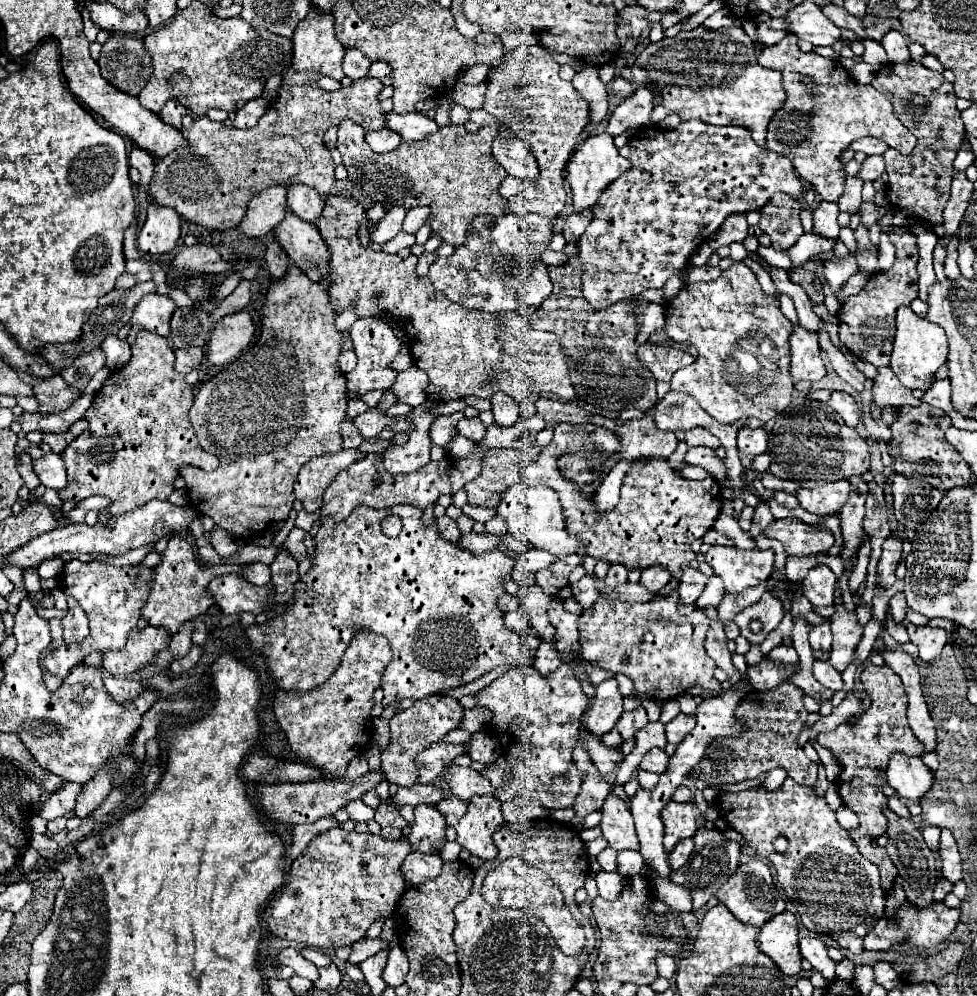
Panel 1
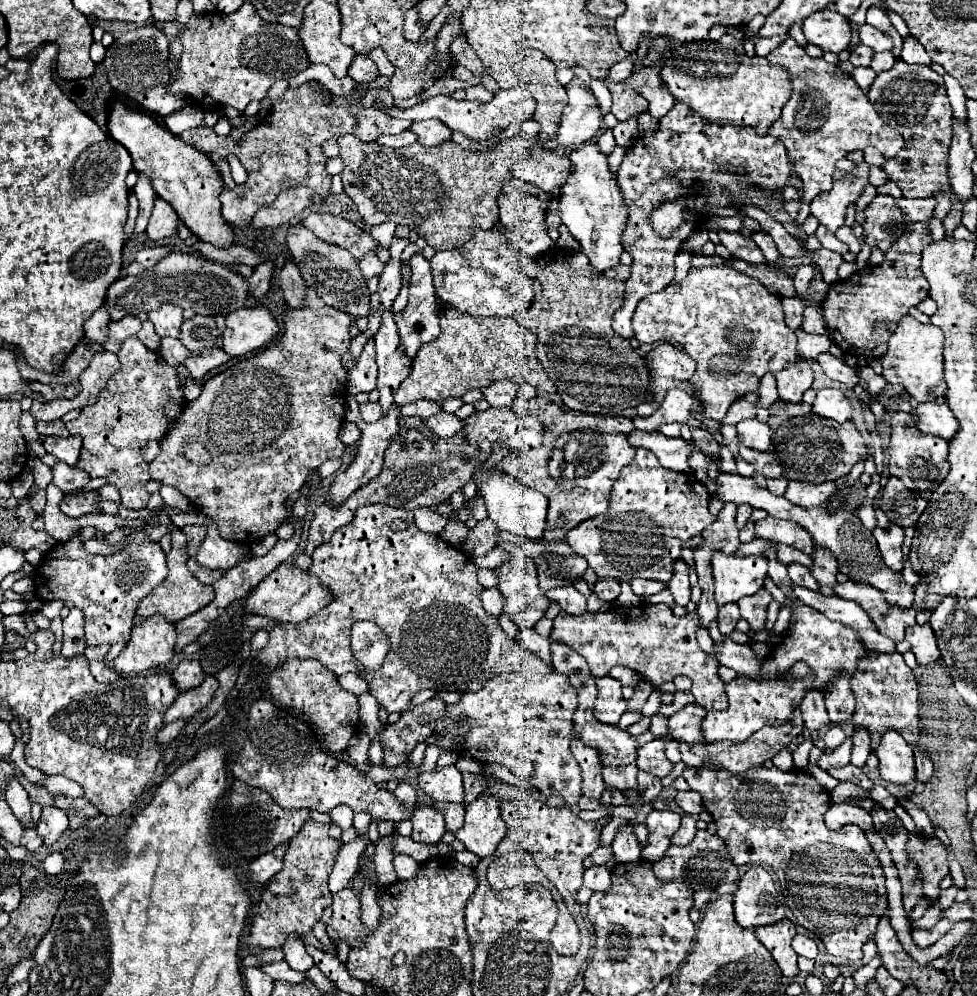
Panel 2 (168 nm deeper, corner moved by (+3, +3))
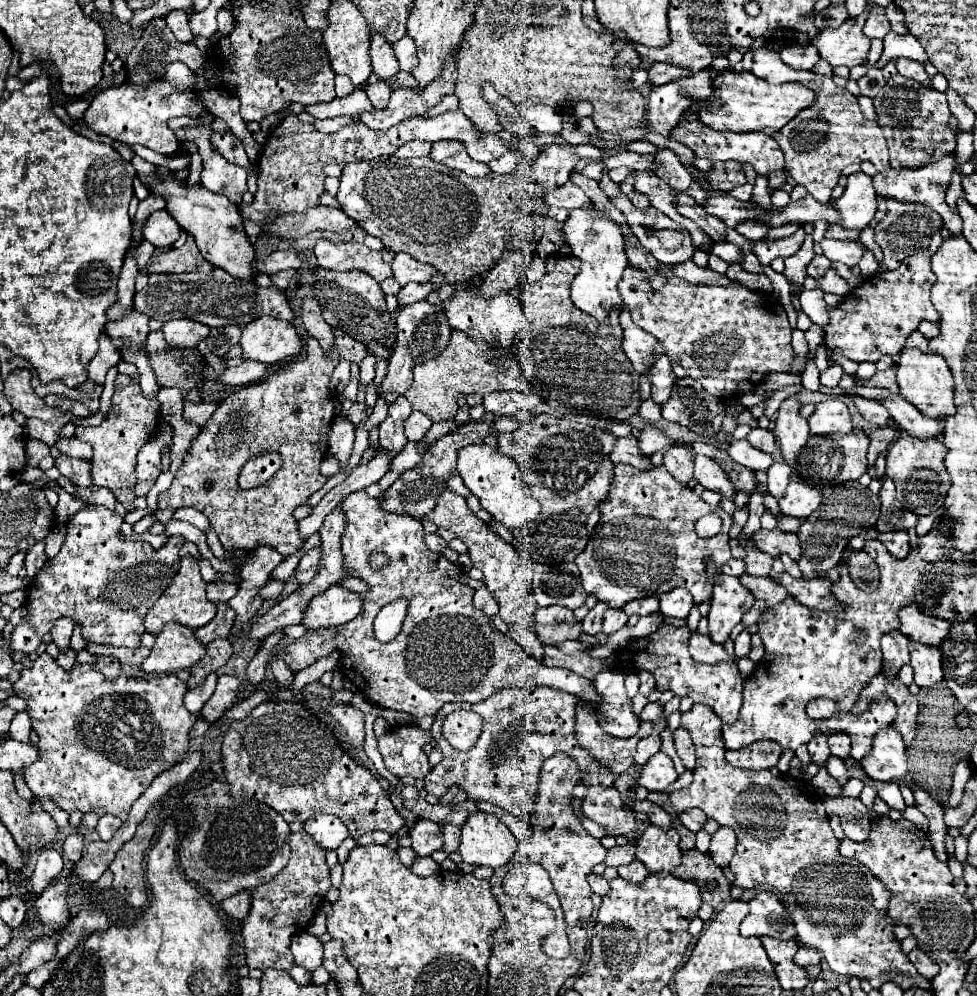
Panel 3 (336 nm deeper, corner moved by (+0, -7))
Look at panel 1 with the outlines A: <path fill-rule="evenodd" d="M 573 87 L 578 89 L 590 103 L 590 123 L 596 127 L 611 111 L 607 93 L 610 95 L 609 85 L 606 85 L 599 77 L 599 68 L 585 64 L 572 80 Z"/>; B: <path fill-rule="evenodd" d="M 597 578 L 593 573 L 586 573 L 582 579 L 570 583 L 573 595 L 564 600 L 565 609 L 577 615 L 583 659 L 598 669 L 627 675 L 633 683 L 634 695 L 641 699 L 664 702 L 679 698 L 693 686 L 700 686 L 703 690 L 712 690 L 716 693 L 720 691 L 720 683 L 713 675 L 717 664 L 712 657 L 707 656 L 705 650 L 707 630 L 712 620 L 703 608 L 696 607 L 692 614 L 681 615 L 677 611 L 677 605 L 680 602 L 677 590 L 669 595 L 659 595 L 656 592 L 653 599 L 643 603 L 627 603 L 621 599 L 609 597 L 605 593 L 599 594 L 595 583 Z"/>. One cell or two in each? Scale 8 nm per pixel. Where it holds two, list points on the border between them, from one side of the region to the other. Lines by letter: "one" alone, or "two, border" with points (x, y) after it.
A: one
B: two, border (600, 594), (587, 607), (584, 607), (572, 595)

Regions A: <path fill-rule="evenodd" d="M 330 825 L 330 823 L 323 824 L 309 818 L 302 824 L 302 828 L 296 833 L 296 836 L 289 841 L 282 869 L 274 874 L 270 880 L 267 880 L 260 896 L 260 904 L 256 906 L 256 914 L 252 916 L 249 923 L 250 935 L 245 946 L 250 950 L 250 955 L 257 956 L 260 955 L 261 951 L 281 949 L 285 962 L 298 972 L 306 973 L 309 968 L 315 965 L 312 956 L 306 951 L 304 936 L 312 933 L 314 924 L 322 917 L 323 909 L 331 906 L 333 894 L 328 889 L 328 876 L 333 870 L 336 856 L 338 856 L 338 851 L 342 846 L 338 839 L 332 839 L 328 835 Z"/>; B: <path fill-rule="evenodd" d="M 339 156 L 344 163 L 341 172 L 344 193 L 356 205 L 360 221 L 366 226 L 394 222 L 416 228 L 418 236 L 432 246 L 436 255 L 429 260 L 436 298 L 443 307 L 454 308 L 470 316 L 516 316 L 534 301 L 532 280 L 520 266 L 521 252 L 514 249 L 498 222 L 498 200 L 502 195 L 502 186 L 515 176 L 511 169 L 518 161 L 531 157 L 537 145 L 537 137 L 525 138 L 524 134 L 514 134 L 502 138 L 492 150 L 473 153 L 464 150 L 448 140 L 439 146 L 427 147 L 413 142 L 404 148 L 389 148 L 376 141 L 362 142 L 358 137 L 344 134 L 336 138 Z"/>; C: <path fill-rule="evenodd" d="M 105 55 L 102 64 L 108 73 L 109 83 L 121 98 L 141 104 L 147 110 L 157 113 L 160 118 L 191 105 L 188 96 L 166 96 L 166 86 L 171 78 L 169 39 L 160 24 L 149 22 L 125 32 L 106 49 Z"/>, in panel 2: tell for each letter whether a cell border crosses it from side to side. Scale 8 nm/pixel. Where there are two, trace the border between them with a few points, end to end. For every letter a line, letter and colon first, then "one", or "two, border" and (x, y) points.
A: two, border (303, 937), (298, 934), (291, 934), (281, 945), (281, 949)
B: two, border (497, 226), (479, 228), (459, 247), (435, 252)
C: one

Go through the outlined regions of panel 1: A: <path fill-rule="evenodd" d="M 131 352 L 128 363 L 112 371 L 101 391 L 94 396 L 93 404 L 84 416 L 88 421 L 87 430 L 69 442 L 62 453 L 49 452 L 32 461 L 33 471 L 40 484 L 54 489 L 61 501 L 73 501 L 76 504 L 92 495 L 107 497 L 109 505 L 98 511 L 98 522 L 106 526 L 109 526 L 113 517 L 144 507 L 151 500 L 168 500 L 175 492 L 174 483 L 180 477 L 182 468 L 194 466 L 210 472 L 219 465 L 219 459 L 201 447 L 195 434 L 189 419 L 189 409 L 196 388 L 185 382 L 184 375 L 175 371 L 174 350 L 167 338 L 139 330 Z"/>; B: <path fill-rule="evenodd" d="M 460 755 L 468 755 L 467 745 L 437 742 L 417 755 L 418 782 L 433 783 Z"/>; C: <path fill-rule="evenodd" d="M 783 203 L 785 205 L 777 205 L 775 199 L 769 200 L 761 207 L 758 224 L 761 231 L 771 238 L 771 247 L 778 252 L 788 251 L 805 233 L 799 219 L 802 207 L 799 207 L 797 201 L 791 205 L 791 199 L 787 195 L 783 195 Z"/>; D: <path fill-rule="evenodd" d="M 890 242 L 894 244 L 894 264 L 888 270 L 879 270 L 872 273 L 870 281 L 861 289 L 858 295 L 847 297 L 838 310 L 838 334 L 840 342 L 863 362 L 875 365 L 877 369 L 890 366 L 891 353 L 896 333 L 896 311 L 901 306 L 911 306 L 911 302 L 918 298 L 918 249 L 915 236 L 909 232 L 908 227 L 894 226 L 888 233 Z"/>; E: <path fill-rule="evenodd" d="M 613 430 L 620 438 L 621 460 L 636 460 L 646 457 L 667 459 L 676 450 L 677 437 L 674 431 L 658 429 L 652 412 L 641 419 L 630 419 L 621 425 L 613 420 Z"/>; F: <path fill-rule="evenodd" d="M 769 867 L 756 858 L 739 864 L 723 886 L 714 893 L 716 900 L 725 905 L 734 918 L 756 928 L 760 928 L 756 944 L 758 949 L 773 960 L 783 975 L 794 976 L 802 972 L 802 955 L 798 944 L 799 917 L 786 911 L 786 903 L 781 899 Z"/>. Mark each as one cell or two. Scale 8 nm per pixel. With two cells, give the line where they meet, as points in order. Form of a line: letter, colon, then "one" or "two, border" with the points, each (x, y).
A: two, border (60, 454), (67, 482), (65, 486), (56, 491)
B: one
C: one
D: one
E: one
F: two, border (785, 910), (770, 918), (760, 928)

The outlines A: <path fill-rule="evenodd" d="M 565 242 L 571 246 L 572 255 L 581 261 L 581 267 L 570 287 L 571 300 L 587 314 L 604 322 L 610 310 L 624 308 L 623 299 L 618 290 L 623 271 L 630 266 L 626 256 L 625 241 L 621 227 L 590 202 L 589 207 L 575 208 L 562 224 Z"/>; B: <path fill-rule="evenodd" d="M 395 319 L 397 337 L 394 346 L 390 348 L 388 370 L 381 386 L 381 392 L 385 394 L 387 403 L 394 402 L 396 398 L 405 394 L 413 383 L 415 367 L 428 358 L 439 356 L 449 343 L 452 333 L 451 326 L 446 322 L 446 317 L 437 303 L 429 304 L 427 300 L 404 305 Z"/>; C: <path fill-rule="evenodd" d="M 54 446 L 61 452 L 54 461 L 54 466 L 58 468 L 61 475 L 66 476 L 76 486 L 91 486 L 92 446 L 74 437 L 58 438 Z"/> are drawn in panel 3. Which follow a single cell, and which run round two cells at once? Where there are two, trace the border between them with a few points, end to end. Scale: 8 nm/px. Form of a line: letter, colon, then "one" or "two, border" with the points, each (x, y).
A: one
B: one
C: two, border (61, 454), (65, 453), (89, 461)

